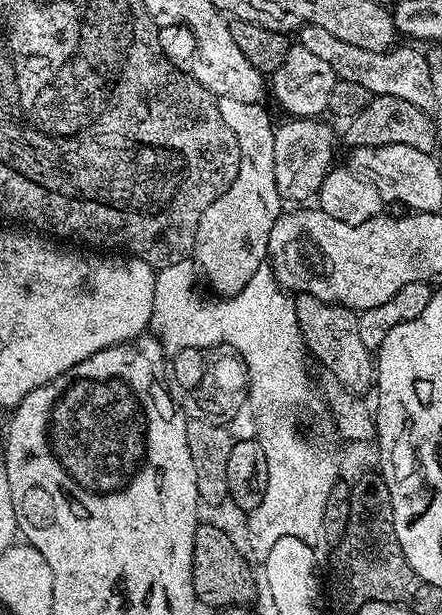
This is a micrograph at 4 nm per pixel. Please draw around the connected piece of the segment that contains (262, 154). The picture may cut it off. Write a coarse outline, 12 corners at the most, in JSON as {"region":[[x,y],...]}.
{"region":[[218,97],[240,146],[192,259],[219,297],[267,263],[284,211],[261,103]]}

